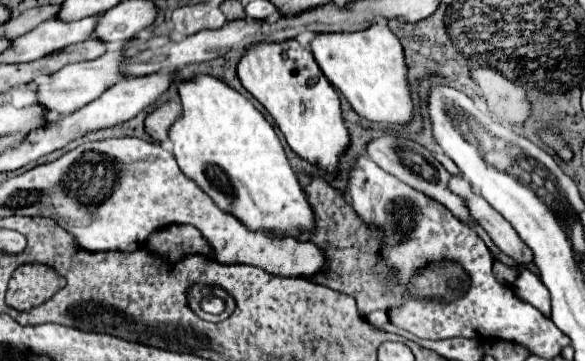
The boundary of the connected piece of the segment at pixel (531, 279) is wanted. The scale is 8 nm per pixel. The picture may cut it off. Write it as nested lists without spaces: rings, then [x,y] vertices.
[[[524,267],[514,281],[512,289],[516,291],[516,296],[522,301],[532,304],[543,315],[550,317],[551,297],[548,289],[543,285],[540,278]]]

